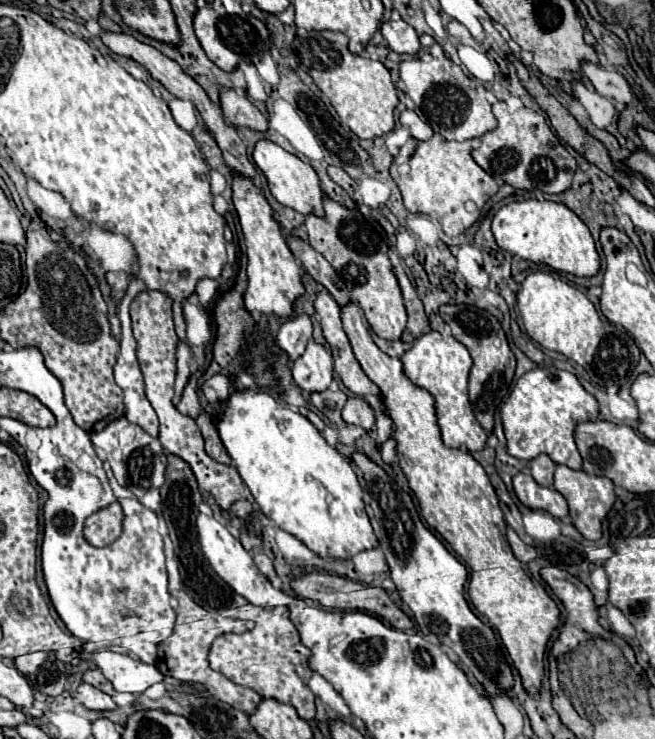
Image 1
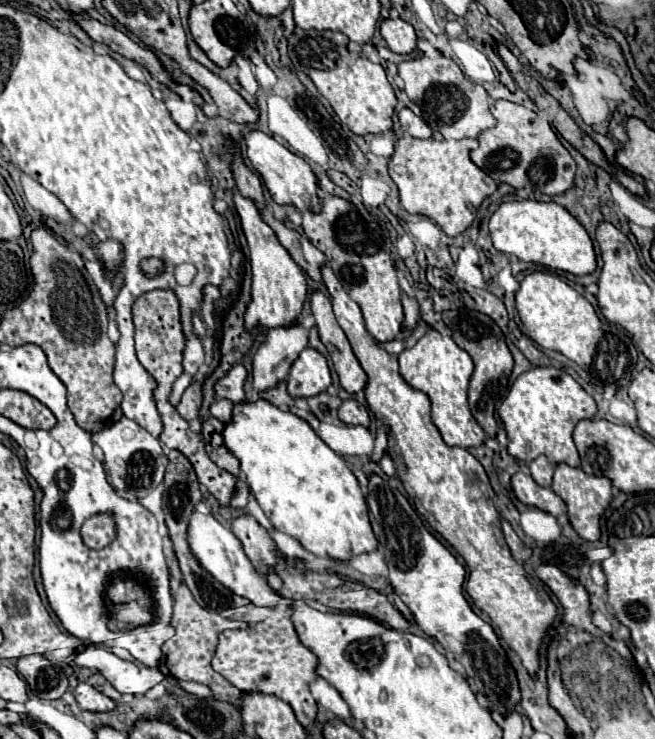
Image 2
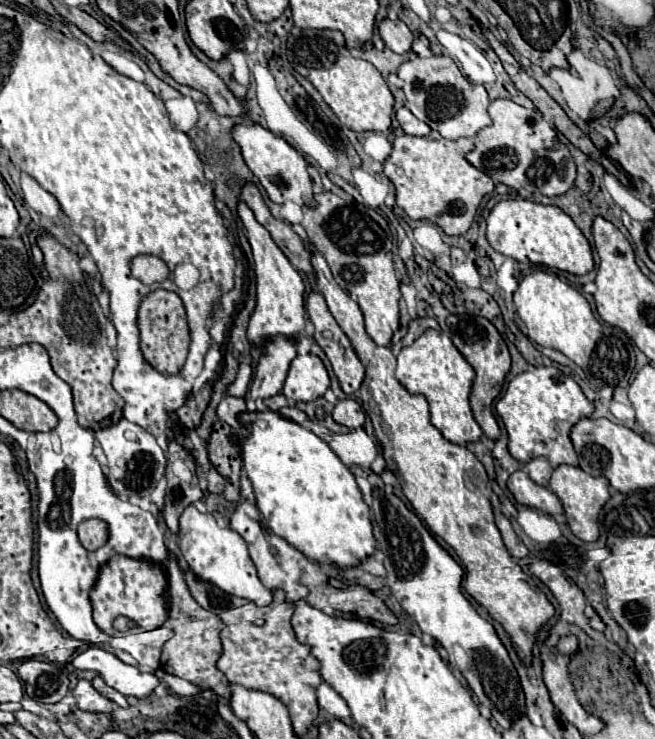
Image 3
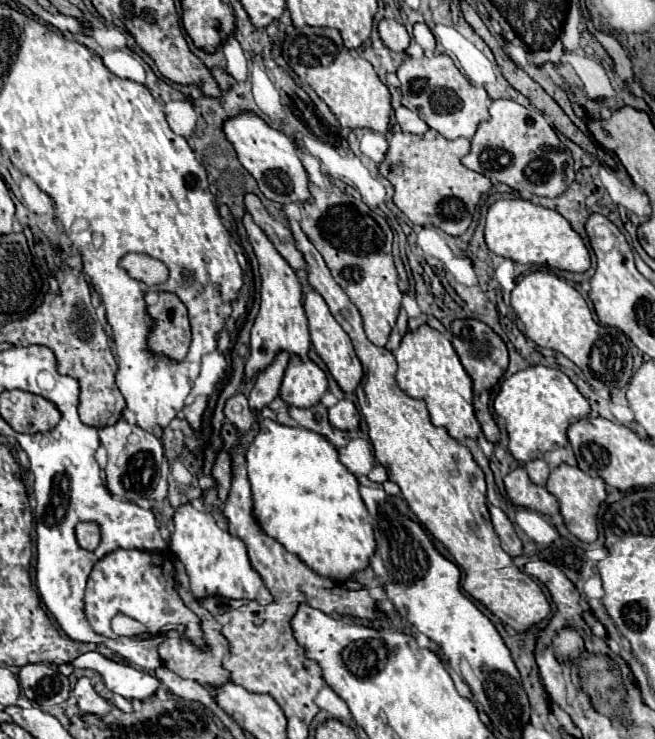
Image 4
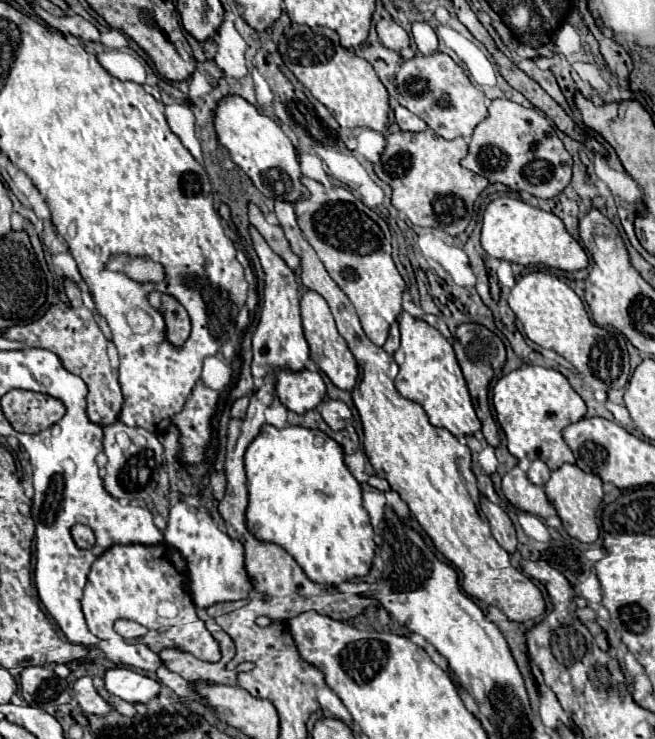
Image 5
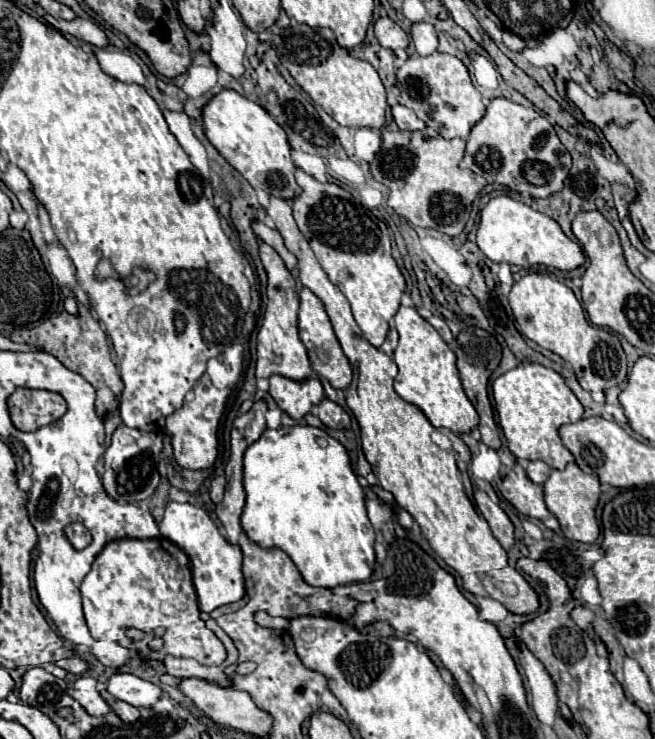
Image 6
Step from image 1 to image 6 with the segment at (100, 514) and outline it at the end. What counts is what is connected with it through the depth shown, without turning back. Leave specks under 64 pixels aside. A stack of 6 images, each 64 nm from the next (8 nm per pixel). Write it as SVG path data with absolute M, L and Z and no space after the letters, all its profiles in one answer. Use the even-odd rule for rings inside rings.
M72 522L72 524L68 524L66 528L64 528L64 534L66 534L66 538L70 540L70 544L76 548L76 550L82 550L82 548L86 548L88 544L90 544L90 532L86 530L86 526L84 524L80 524L80 522Z

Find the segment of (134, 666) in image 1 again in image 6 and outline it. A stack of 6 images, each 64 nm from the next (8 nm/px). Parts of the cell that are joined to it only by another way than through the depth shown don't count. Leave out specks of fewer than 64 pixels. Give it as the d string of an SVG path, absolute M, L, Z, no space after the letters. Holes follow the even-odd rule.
M114 674L108 680L108 692L136 708L152 708L162 694L160 686L132 674Z

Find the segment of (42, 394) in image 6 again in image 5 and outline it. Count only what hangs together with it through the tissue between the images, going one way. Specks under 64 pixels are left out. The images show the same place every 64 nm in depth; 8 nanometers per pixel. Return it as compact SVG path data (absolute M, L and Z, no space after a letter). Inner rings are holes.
M10 390L2 396L2 410L14 430L28 434L50 428L66 414L62 400L30 390Z

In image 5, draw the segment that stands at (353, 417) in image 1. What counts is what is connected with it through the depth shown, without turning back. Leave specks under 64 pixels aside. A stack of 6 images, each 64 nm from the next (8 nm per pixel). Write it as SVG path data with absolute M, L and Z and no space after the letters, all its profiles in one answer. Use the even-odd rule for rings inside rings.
M324 400L318 410L332 430L344 430L352 426L352 412L340 400Z

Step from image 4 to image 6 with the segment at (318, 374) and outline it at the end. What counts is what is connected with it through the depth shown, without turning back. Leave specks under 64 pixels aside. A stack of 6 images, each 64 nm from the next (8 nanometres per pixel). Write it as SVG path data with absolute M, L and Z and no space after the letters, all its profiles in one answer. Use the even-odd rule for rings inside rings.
M270 376L270 396L290 418L298 420L306 416L322 398L324 390L318 378L308 378L306 382L294 382L282 376Z

